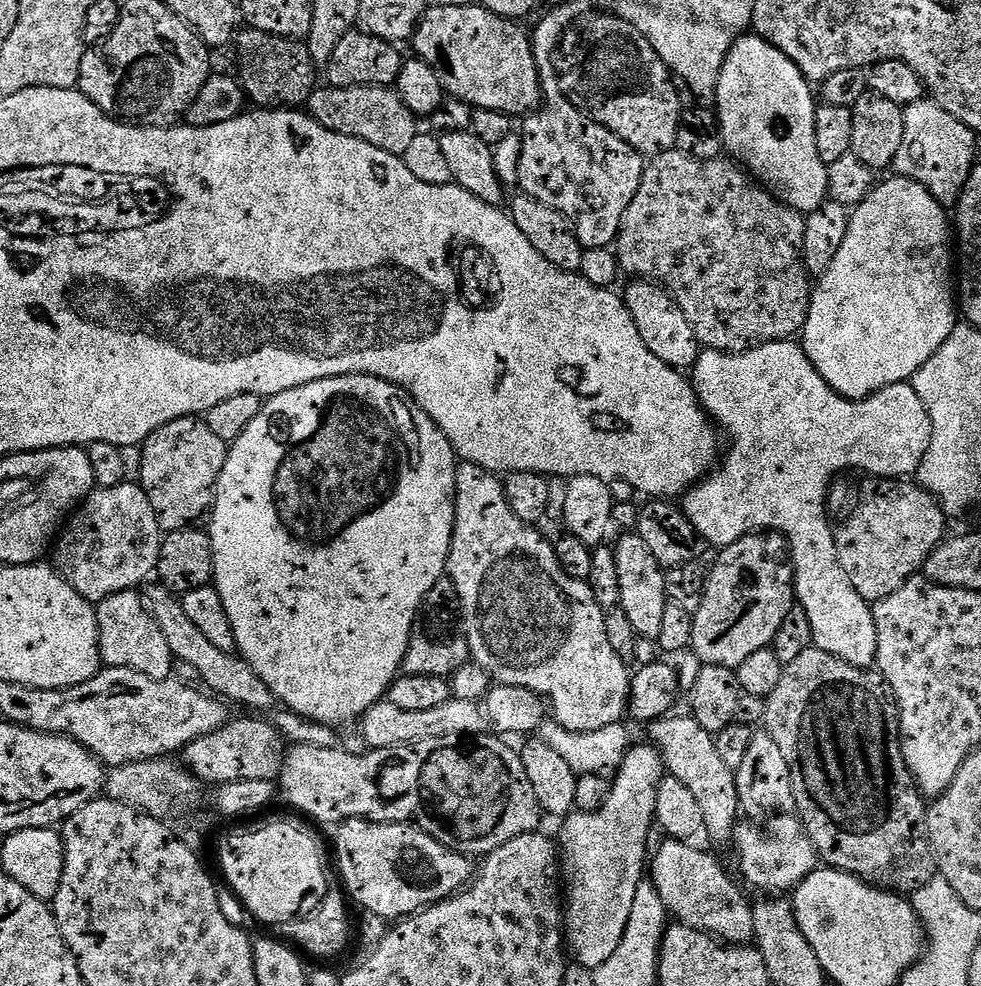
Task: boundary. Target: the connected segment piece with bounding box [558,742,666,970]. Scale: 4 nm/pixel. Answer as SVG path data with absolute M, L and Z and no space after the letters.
M645 742L645 744L640 744L640 745L639 743L637 743L635 746L632 746L629 749L628 756L622 762L619 771L616 772L614 779L611 781L612 792L609 794L608 800L603 801L601 808L604 809L602 809L601 812L580 812L581 810L573 810L569 812L567 816L563 817L561 824L564 825L562 825L560 828L560 840L558 839L558 855L562 861L562 884L563 887L566 889L566 907L563 909L562 912L562 931L566 937L566 948L567 951L570 953L571 959L573 956L573 958L576 959L573 961L575 961L575 963L579 965L579 967L581 968L591 968L593 970L601 968L603 964L605 964L606 962L610 962L610 958L614 958L614 950L618 950L618 946L622 946L622 934L626 934L626 926L630 922L630 910L634 910L634 894L638 894L638 886L640 884L645 883L646 880L646 865L649 863L650 860L650 852L648 856L648 839L650 839L652 836L652 828L654 832L654 825L656 824L656 807L658 806L659 790L660 790L660 785L664 780L665 776L666 776L666 769L664 766L664 757L660 755L660 749L648 742Z

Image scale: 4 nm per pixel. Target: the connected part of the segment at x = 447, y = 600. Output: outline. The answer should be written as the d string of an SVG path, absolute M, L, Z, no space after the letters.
M445 578L428 596L426 607L412 631L403 666L403 671L407 675L448 678L461 666L469 663L472 651L468 645L468 633L461 616L456 589L452 587L451 579Z

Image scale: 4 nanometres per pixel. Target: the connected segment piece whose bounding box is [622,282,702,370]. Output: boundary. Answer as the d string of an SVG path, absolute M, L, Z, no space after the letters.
M632 282L628 289L622 292L625 303L628 304L630 314L634 318L634 326L638 326L644 333L646 350L654 354L666 366L677 370L691 370L695 368L702 345L694 334L694 326L682 314L682 310L676 305L676 301L665 289L655 282Z

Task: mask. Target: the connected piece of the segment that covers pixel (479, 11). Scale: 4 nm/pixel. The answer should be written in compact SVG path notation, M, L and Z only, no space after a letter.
M476 2L462 6L432 6L425 11L416 27L415 55L438 69L443 89L449 97L466 102L473 109L498 110L507 116L520 118L541 107L542 89L529 33L523 32L519 26L515 19L499 16Z

